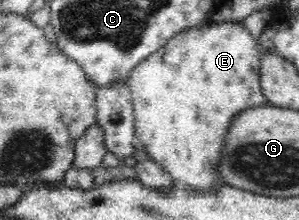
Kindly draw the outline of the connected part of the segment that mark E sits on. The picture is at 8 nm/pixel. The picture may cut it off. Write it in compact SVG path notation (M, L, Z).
M209 20L207 24L185 28L129 72L126 85L131 93L138 143L147 158L159 164L176 184L199 192L215 191L219 186L226 186L221 182L218 167L221 148L225 146L225 134L229 132L233 116L245 108L269 104L260 85L259 61L257 42L244 21L216 23Z

